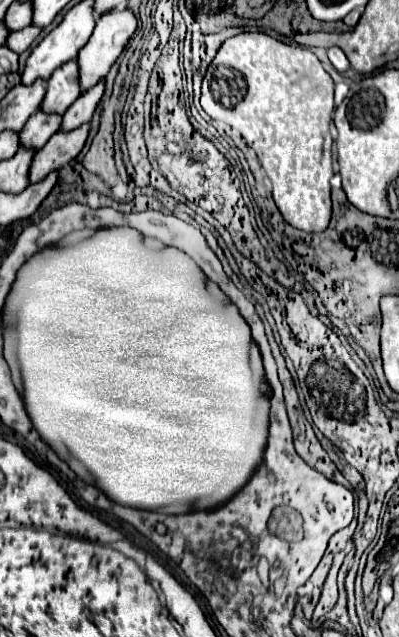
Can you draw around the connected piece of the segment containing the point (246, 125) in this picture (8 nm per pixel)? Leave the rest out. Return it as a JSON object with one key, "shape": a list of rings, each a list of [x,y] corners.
{"shape":[[[241,33],[235,37],[229,37],[217,51],[213,65],[231,65],[231,69],[239,69],[239,73],[243,73],[243,79],[247,81],[247,97],[243,97],[243,101],[239,101],[239,105],[235,105],[235,109],[227,109],[227,123],[231,123],[233,127],[237,127],[243,135],[243,139],[247,141],[247,145],[251,149],[255,149],[267,177],[273,183],[273,201],[277,205],[277,209],[281,211],[283,219],[293,225],[295,229],[301,231],[309,231],[309,233],[321,233],[323,229],[327,229],[329,219],[331,219],[331,185],[329,179],[333,177],[333,167],[331,167],[331,133],[329,133],[329,123],[331,123],[331,113],[335,109],[333,105],[333,79],[329,77],[329,73],[321,67],[321,61],[311,53],[311,51],[303,46],[295,44],[286,44],[277,41],[275,37],[267,35],[267,33]]]}

